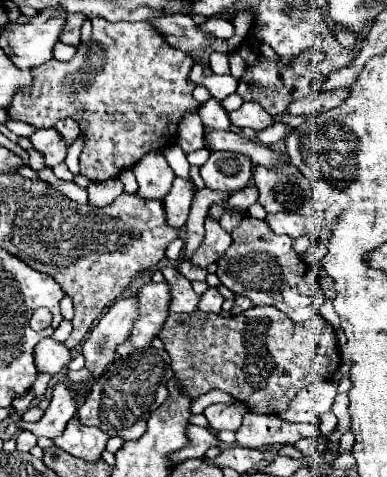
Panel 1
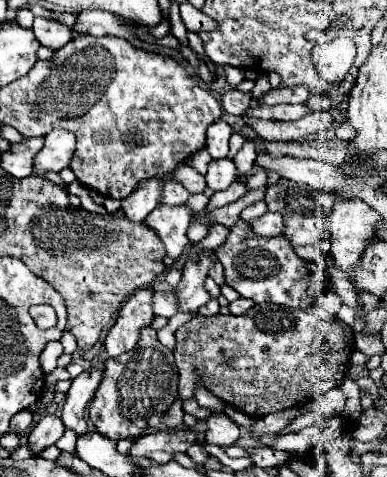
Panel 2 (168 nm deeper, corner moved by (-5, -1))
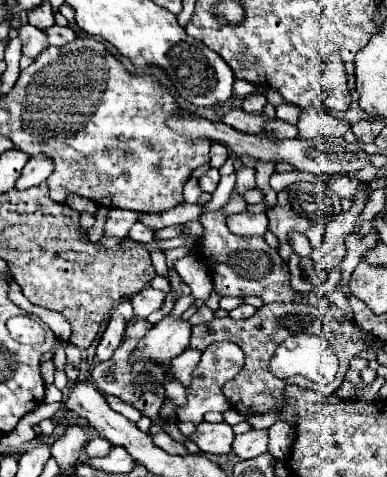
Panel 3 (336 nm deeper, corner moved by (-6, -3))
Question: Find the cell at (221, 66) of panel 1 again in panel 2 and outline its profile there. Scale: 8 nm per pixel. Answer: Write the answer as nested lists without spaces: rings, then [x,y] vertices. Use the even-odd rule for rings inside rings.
[[[223,67],[223,73],[225,73],[225,79],[231,83],[231,87],[237,87],[245,79],[243,69],[239,67]]]

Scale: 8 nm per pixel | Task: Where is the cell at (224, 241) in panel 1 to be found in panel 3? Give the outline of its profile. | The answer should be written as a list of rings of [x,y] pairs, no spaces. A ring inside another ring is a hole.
[[[168,313],[160,323],[154,325],[154,329],[150,329],[142,337],[134,359],[156,359],[164,367],[168,367],[172,357],[180,355],[188,347],[190,329],[190,321],[182,317],[172,317],[172,313]]]

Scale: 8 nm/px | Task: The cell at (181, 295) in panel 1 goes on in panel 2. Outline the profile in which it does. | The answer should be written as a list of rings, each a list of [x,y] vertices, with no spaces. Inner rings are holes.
[[[153,291],[153,313],[161,317],[173,317],[177,311],[177,297],[173,291]]]

